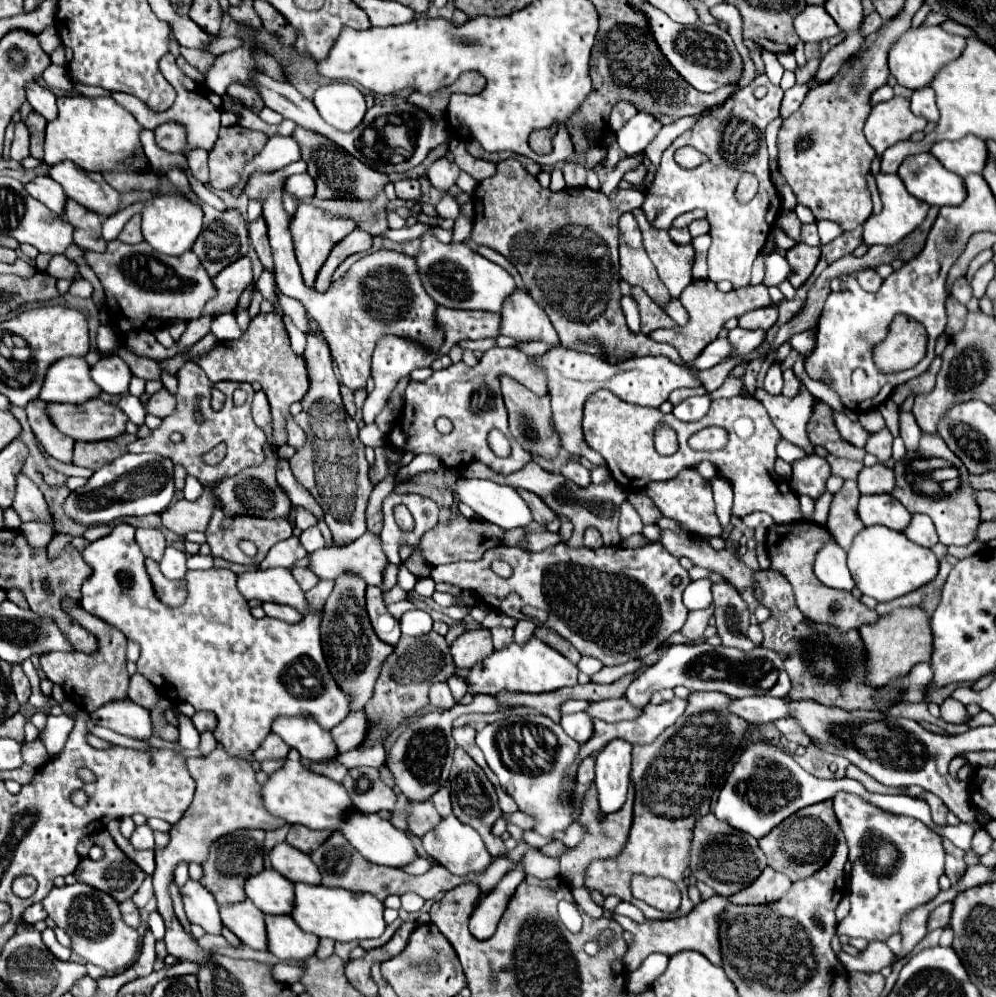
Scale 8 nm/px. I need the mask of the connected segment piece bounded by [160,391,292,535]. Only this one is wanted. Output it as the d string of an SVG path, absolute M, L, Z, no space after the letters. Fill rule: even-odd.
M256 391L256 395L254 395L254 401L252 401L252 417L254 417L254 423L266 433L266 449L264 449L266 459L264 459L264 463L260 463L256 467L246 467L246 469L242 469L234 477L220 479L214 487L204 489L204 493L194 503L182 499L182 501L170 505L166 511L160 513L162 525L166 529L174 531L176 535L186 535L190 531L206 531L206 525L208 525L208 521L212 517L212 511L216 507L226 509L226 515L228 517L234 517L234 515L252 515L252 517L264 517L264 519L274 519L274 517L288 519L290 517L292 501L288 499L286 491L276 481L276 461L278 461L278 455L276 455L274 441L272 441L270 405L268 405L268 399L266 399L264 391Z

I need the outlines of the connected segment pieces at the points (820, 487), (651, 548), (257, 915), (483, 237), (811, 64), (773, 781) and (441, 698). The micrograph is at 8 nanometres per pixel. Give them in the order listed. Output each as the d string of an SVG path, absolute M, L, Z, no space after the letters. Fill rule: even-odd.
M806 455L792 463L794 469L794 483L790 483L796 495L808 495L818 499L826 491L826 481L830 477L830 467L824 457Z
M558 543L556 547L544 549L540 553L528 553L518 547L494 547L484 555L484 559L474 563L452 563L452 565L434 567L432 579L436 583L456 585L462 591L474 591L474 595L482 603L514 619L528 619L522 613L524 605L542 609L548 613L548 619L544 623L546 627L554 629L564 639L568 639L582 655L596 657L604 665L622 665L630 659L646 657L648 653L656 651L668 635L680 631L688 615L688 609L682 603L682 591L690 583L688 571L680 567L674 555L670 555L664 547L658 547L658 543L650 543L640 549L626 549L618 545L598 547L598 549L588 549L588 547L574 549L574 547L568 547L566 543ZM494 559L502 559L510 563L514 569L514 575L510 579L498 577L490 569L490 563ZM674 577L682 579L680 585L676 587L672 585ZM510 593L516 593L520 597L520 603L508 603Z
M250 901L220 907L222 923L240 937L240 941L252 949L266 949L266 927L262 923L264 913Z
M516 159L498 163L496 175L478 183L474 195L472 241L486 245L510 259L518 269L532 299L550 317L562 345L596 337L608 361L630 351L642 355L666 355L680 361L672 345L630 333L620 309L618 289L618 217L642 207L642 193L618 189L614 201L602 191L588 187L568 187L550 191L540 187Z
M810 59L810 61L806 61L806 65L802 65L802 67L798 65L796 71L794 71L794 73L796 73L796 81L798 81L798 83L810 81L810 79L814 77L814 71L818 69L819 63L820 61L818 62L817 60Z
M754 741L750 745L746 745L738 757L738 761L734 763L732 771L726 777L726 783L720 789L718 801L714 805L714 815L726 823L730 823L734 829L746 831L750 835L754 835L756 839L762 839L766 833L770 833L778 823L782 823L786 817L790 817L792 813L800 811L802 807L832 799L834 793L838 791L850 791L856 795L862 795L866 801L884 807L886 811L892 813L900 813L900 815L910 815L920 819L926 827L930 827L930 831L938 833L940 837L950 839L956 847L968 851L970 849L970 841L976 833L976 825L972 823L962 823L960 827L950 827L950 825L936 825L930 817L930 809L926 805L926 801L922 799L914 799L914 797L906 797L906 795L878 795L878 793L870 793L866 791L866 787L854 779L818 779L812 777L810 773L806 773L788 753L784 753L782 749L778 749L776 745L768 743L768 741Z
M434 683L430 687L430 703L438 709L452 709L456 705L456 701L450 695L450 689L446 687L446 683Z

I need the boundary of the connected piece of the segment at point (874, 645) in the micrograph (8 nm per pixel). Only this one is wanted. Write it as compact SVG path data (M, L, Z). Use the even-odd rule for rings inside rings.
M920 607L894 609L890 615L880 615L876 623L860 627L862 641L868 651L868 683L884 687L886 683L906 677L918 663L930 663L932 629L930 619Z

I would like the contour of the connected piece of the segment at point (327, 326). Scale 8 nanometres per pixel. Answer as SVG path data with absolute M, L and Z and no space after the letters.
M296 161L290 163L286 171L278 171L278 175L254 175L254 179L250 179L250 187L246 187L246 195L264 197L264 219L268 223L278 289L284 295L298 299L304 305L306 313L322 329L324 337L330 343L332 357L340 369L342 383L352 391L366 389L366 381L370 377L370 359L376 341L382 335L410 335L410 339L418 339L418 343L428 345L430 349L438 349L442 345L442 329L434 327L434 311L438 305L426 295L422 283L418 283L414 257L396 251L378 251L362 257L350 267L350 271L342 279L334 281L326 293L318 293L308 287L300 275L300 267L294 257L292 235L288 231L286 215L282 215L282 207L278 207L282 179L304 171L306 163Z

